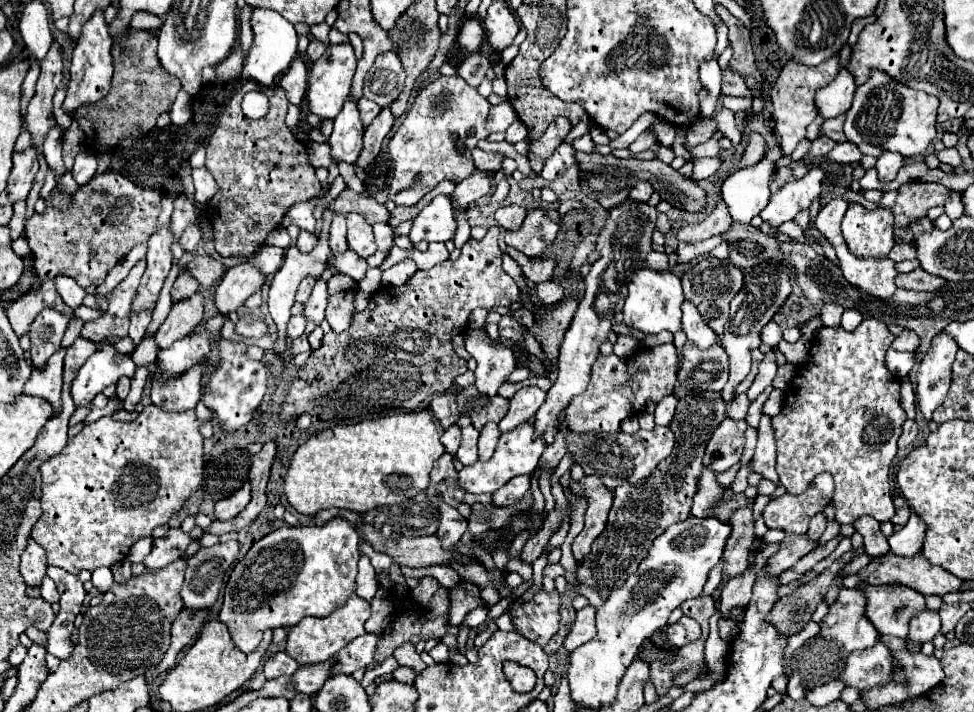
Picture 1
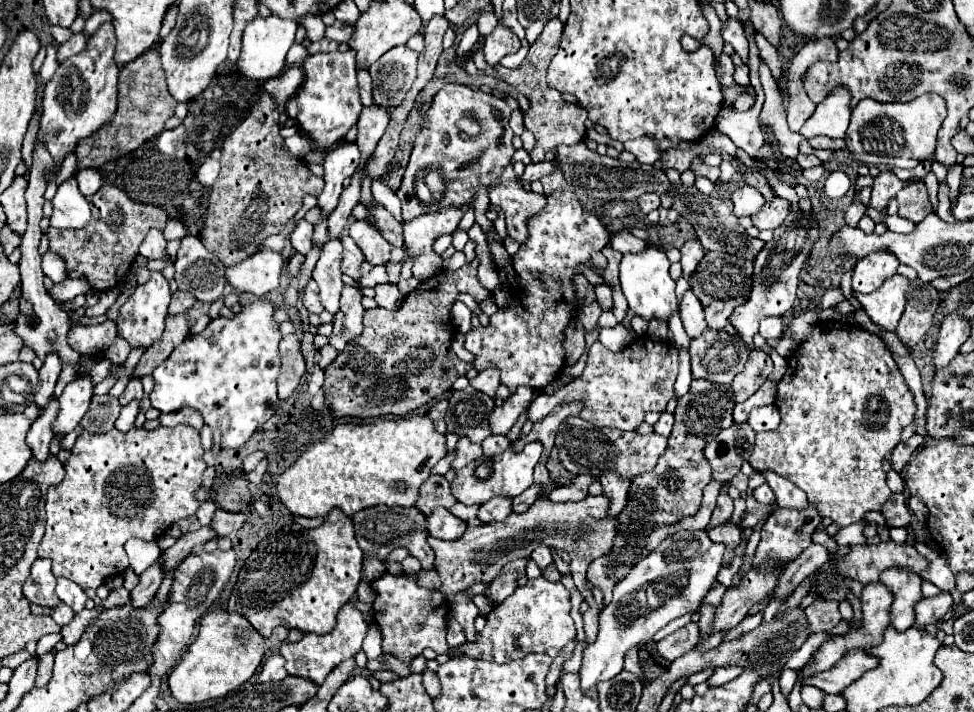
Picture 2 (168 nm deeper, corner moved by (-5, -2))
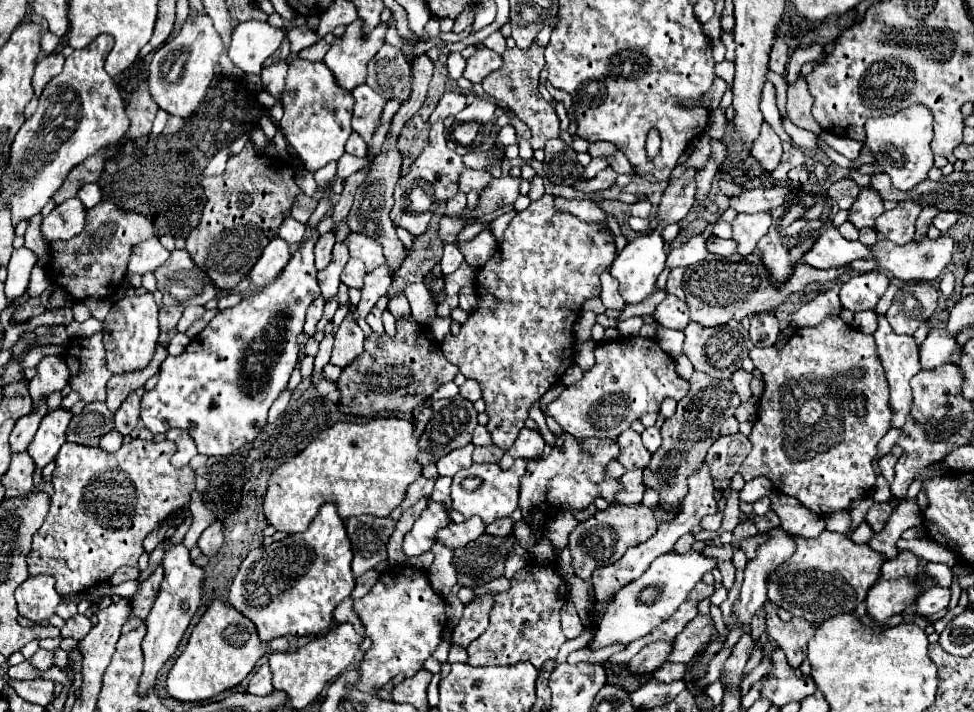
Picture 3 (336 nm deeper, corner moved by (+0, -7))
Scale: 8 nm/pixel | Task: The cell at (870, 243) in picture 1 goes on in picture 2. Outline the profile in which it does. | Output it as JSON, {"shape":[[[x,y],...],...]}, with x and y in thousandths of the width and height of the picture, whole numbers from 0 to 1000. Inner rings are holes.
{"shape":[[[900,351],[882,362],[876,376],[876,407],[878,410],[896,410],[907,399],[913,388],[921,382],[923,365],[913,351]]]}

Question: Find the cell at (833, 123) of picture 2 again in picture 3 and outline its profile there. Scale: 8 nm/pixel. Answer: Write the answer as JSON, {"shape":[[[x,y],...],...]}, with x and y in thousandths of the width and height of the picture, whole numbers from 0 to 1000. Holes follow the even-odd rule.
{"shape":[[[786,114],[784,117],[782,142],[780,142],[780,156],[782,156],[782,162],[784,162],[784,170],[791,173],[802,198],[812,201],[811,191],[803,178],[802,162],[799,159],[799,150],[797,150],[797,126],[795,119],[793,119],[793,114]]]}

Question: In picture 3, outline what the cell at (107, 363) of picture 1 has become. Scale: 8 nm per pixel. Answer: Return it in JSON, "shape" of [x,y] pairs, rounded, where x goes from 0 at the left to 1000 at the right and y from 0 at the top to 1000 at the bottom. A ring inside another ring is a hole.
{"shape":[[[57,574],[55,580],[49,580],[43,588],[39,608],[35,611],[29,628],[29,639],[33,642],[37,659],[45,659],[51,647],[57,645],[57,636],[68,622],[66,605],[70,603],[72,588],[74,588],[74,580],[64,574]]]}

